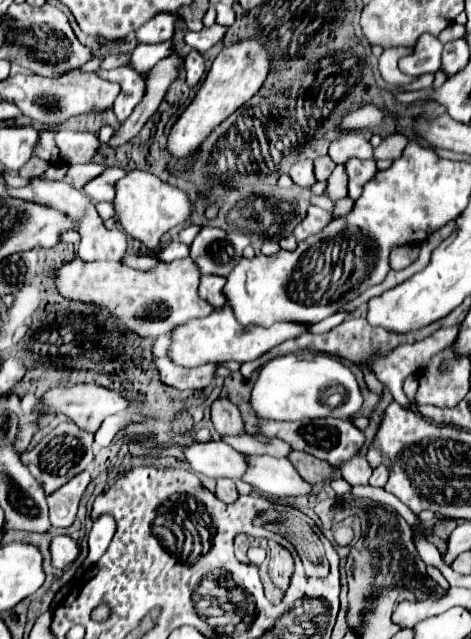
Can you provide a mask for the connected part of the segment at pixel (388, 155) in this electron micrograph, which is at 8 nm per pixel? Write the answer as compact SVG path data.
M403 133L387 135L381 145L375 149L375 159L397 159L407 145L407 137Z

